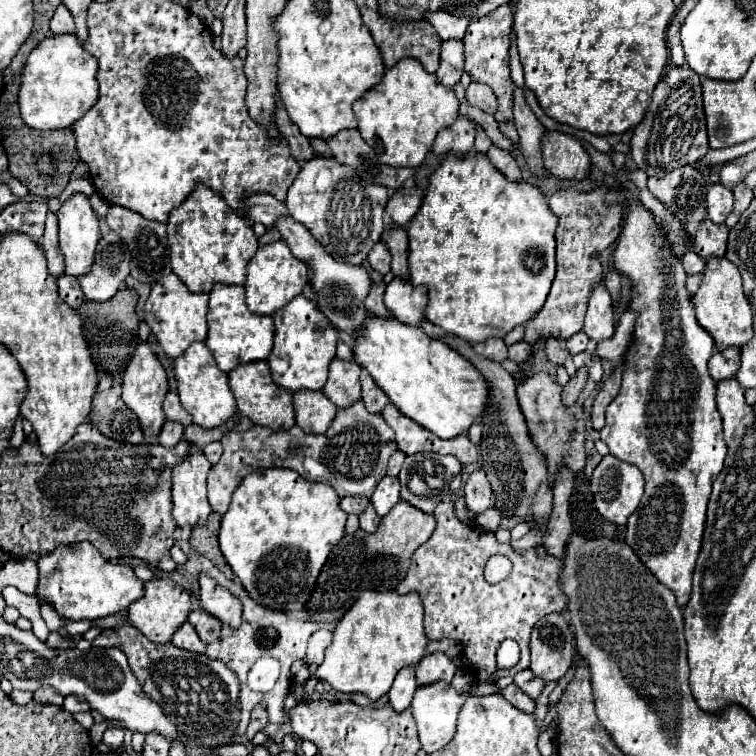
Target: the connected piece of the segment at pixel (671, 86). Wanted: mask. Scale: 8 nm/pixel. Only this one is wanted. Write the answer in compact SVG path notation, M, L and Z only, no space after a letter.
M670 66L654 88L650 108L646 110L642 122L634 128L634 136L630 140L630 156L634 164L648 176L660 178L674 168L698 162L708 150L700 76L690 68Z

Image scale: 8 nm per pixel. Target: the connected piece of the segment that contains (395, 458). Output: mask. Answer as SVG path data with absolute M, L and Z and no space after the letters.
M396 450L396 452L390 456L390 462L388 462L388 476L398 476L404 458L406 458L406 454L400 452L400 450Z

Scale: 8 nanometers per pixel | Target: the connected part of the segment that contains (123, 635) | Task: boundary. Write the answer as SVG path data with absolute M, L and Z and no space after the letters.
M128 624L118 628L104 630L92 646L96 648L122 648L128 658L132 674L142 684L142 690L162 706L164 714L178 726L180 732L196 738L198 744L216 746L228 744L240 720L238 712L238 678L236 674L220 660L212 660L204 654L194 654L176 648L174 644L156 644L150 642L140 630Z

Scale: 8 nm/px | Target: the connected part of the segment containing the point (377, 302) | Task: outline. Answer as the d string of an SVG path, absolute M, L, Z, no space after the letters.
M364 262L364 266L368 268L370 274L374 274L374 276L372 276L372 282L374 282L374 284L372 284L372 290L370 290L364 306L366 306L366 310L368 310L370 314L374 314L374 316L390 318L392 314L388 312L388 308L386 308L384 302L382 302L382 294L384 294L384 286L386 286L386 284L384 284L384 276L378 274L378 272L374 272L374 270L368 266L368 262Z

